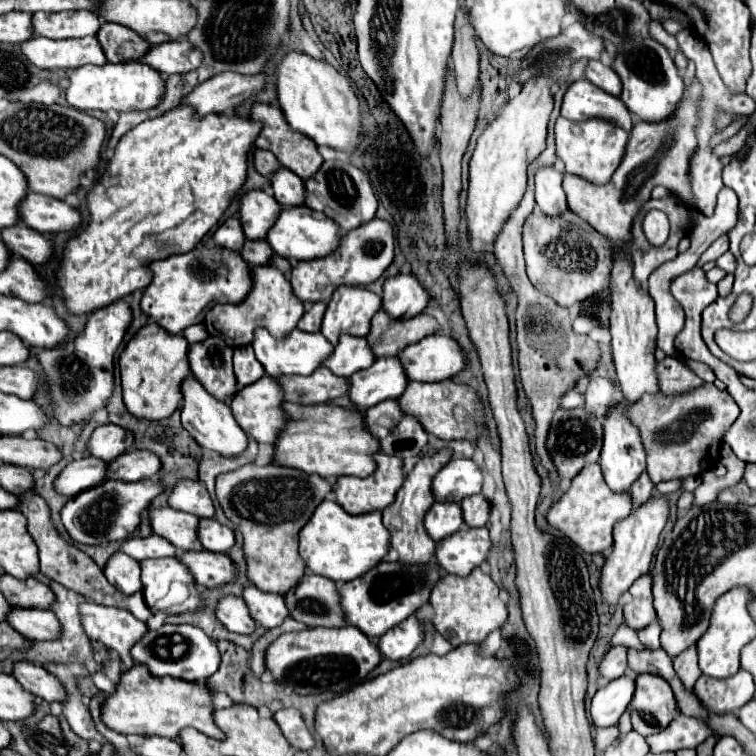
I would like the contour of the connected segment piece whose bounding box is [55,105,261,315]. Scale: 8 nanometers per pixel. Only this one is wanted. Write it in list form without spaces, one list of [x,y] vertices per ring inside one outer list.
[[[181,105],[169,113],[147,119],[127,131],[115,145],[115,153],[101,179],[87,193],[89,223],[65,243],[63,259],[55,269],[57,287],[69,313],[85,315],[103,309],[151,283],[149,263],[175,253],[191,251],[203,235],[221,219],[231,197],[247,175],[247,153],[253,147],[261,123],[241,117],[209,115],[193,119],[193,109]]]

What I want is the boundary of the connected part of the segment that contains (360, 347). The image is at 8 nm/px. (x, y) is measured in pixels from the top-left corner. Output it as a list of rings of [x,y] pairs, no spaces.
[[[345,335],[335,345],[333,353],[323,361],[323,365],[339,377],[349,377],[355,371],[367,369],[373,361],[375,361],[375,355],[371,353],[365,337]]]

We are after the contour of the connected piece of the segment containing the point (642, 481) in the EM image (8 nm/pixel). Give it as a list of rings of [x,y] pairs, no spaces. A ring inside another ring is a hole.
[[[643,471],[641,473],[641,477],[633,483],[633,487],[629,489],[629,493],[631,493],[631,501],[633,501],[633,507],[641,507],[649,497],[651,497],[651,493],[653,493],[653,483],[651,483],[651,479],[649,479],[649,475]]]

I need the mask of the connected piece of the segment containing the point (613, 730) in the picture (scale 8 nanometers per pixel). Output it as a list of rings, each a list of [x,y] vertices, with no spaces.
[[[609,727],[609,729],[597,729],[597,735],[595,735],[595,747],[599,753],[603,753],[613,739],[617,739],[617,727]]]

